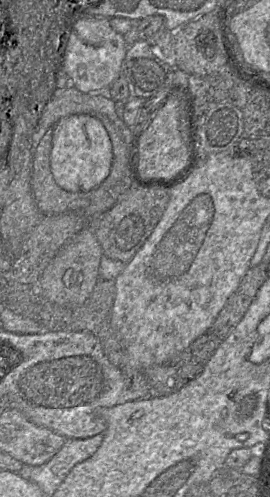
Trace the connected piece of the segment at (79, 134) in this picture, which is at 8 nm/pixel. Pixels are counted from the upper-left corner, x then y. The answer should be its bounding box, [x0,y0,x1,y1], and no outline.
[50,115,113,192]

